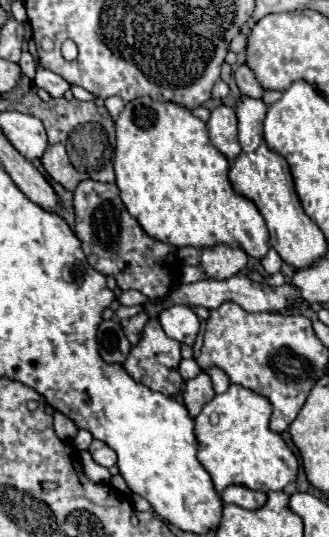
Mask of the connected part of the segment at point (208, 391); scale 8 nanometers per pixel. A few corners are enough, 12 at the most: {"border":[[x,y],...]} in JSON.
{"border":[[206,373],[186,381],[184,403],[196,417],[214,397]]}

